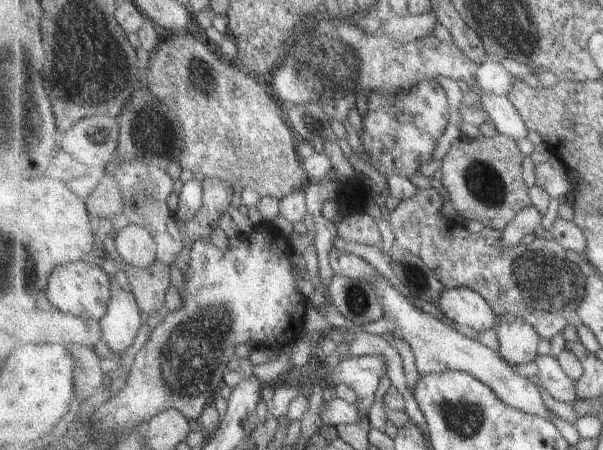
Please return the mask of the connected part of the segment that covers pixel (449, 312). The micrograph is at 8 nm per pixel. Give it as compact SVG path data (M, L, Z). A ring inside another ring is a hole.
M467 287L446 288L438 307L452 323L466 325L477 332L492 327L496 329L500 321L488 300L481 293Z

